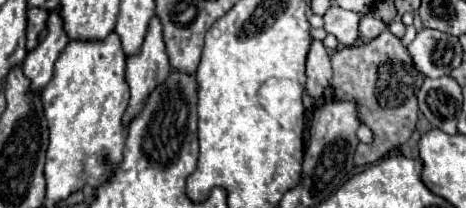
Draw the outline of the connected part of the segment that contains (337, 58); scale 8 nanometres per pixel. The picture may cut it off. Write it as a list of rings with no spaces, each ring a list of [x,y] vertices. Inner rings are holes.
[[[384,31],[368,45],[342,47],[332,55],[332,87],[338,99],[356,99],[360,103],[362,121],[374,131],[374,143],[362,145],[356,149],[354,163],[368,165],[378,161],[390,149],[406,143],[416,129],[418,121],[418,101],[416,91],[422,83],[420,73],[414,69],[410,55],[404,51],[404,45],[390,31]],[[380,67],[380,81],[378,81]]]

